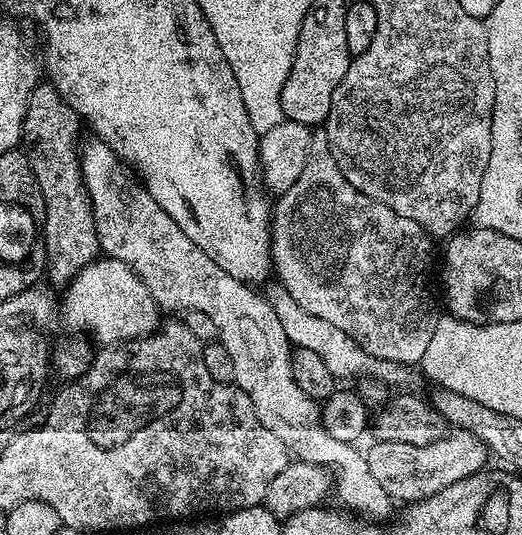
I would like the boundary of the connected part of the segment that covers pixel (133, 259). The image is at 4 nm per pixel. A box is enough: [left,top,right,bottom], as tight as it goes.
[80,136,392,516]

